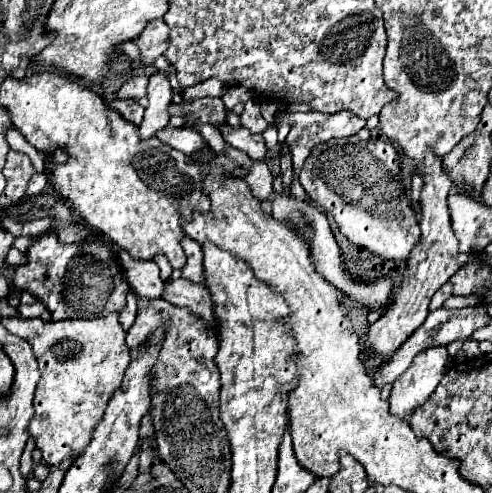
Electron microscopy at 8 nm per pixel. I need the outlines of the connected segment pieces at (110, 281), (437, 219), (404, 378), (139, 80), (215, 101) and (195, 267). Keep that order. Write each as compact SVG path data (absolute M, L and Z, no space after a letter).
M48 232L48 236L32 240L24 258L26 264L14 268L12 286L18 292L30 292L44 300L52 320L98 318L110 312L120 312L126 306L130 286L122 278L114 246L96 232L78 244L62 244L54 232Z
M428 150L424 164L418 166L418 172L424 176L424 188L422 188L422 196L420 196L422 240L414 248L414 252L410 254L410 260L406 262L404 280L398 290L398 298L396 298L394 306L390 306L388 312L382 318L378 318L368 330L368 338L366 338L362 356L360 356L362 362L368 362L370 358L382 358L386 362L388 356L392 356L408 340L408 336L426 320L432 294L444 282L448 282L450 276L462 264L470 262L470 254L458 252L458 238L454 236L454 232L450 228L450 214L448 214L446 196L452 190L452 182L442 170L442 158Z
M444 346L426 348L420 352L410 368L394 382L388 398L390 412L406 422L408 416L422 404L422 400L434 392L448 370L448 364L450 360Z
M132 76L130 80L126 80L120 90L116 92L118 98L142 98L146 96L146 84L148 84L148 76Z
M205 97L194 102L170 104L170 116L184 116L186 126L198 130L202 124L216 125L226 121L229 112L220 97Z
M188 236L182 240L182 248L186 252L186 266L182 268L182 276L194 284L204 284L206 276L202 264L202 248Z

